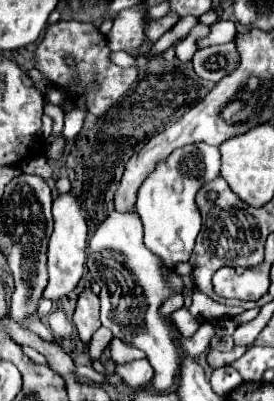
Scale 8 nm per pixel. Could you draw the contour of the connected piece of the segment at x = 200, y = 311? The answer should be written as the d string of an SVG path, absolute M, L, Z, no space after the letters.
M194 273L190 275L190 279L192 279L192 285L194 285L190 313L192 313L196 319L224 319L224 317L240 315L240 313L244 311L242 307L226 307L226 305L214 303L208 295L202 295L202 293L196 289L196 283L194 283Z

